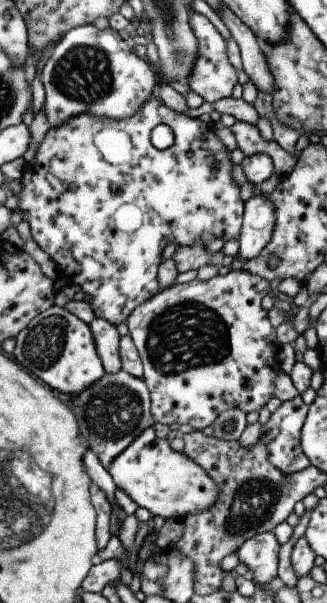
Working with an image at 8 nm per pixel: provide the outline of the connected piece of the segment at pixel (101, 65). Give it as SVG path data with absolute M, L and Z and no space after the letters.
M85 24L70 29L52 47L48 61L39 70L46 93L43 109L47 114L51 127L65 123L72 117L81 114L93 114L111 119L121 119L136 114L136 111L153 96L155 85L155 69L147 59L139 57L135 49L131 49L125 42L123 33L112 29L110 26L101 30L94 24Z

